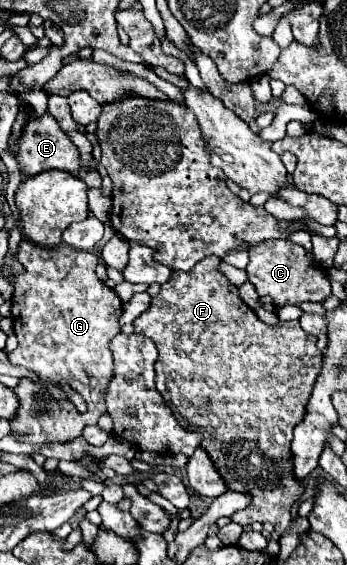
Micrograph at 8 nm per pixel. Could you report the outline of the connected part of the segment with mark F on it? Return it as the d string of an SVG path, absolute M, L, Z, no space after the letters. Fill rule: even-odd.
M211 255L187 273L173 271L171 279L161 285L159 295L151 299L151 307L157 309L151 311L149 307L135 319L135 333L151 337L159 349L155 363L157 391L171 407L179 425L201 433L201 447L211 457L227 488L251 497L251 503L243 511L233 513L231 520L243 527L253 521L271 523L275 531L283 535L291 525L291 507L305 491L305 485L293 473L293 427L303 419L307 399L321 371L323 355L317 349L317 337L305 333L299 321L287 321L275 327L259 321L241 301L237 287L217 271L219 263L219 257Z

